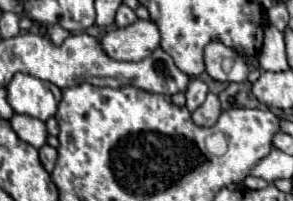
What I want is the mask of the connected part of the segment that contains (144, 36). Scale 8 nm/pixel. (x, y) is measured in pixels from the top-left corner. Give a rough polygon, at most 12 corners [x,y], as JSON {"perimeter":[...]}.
{"perimeter":[[138,19],[106,33],[114,61],[140,61],[160,45],[156,23]]}

